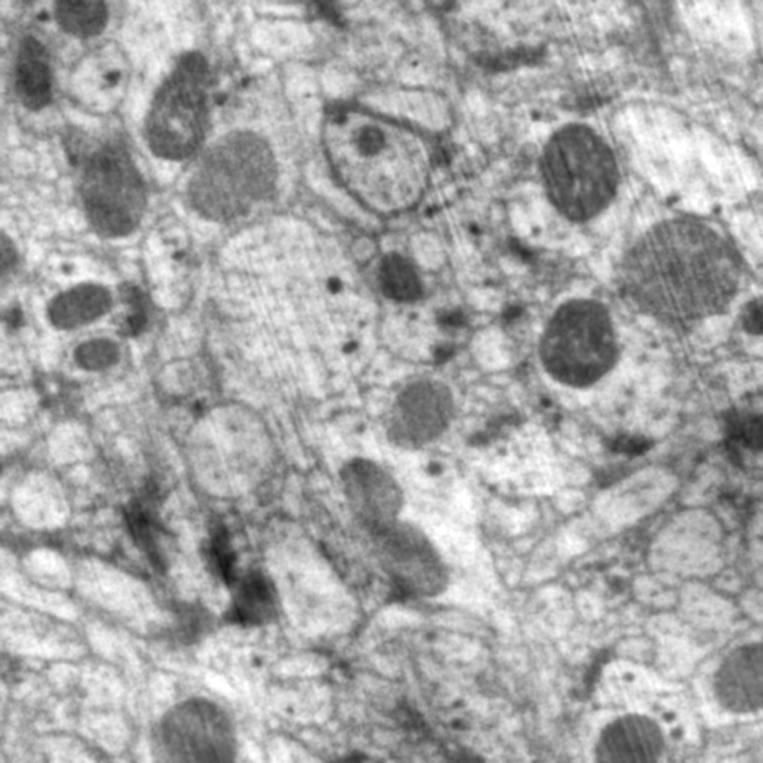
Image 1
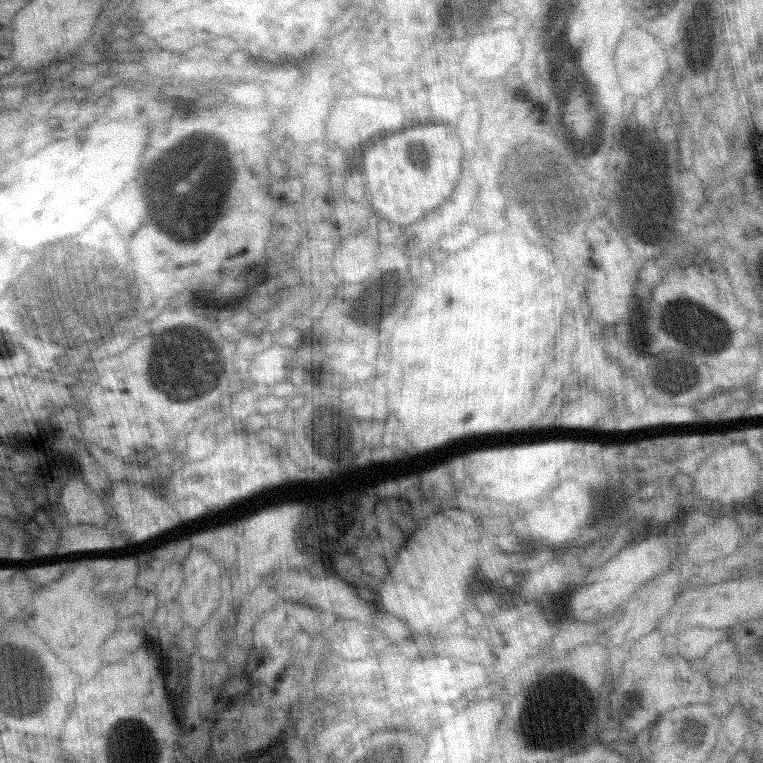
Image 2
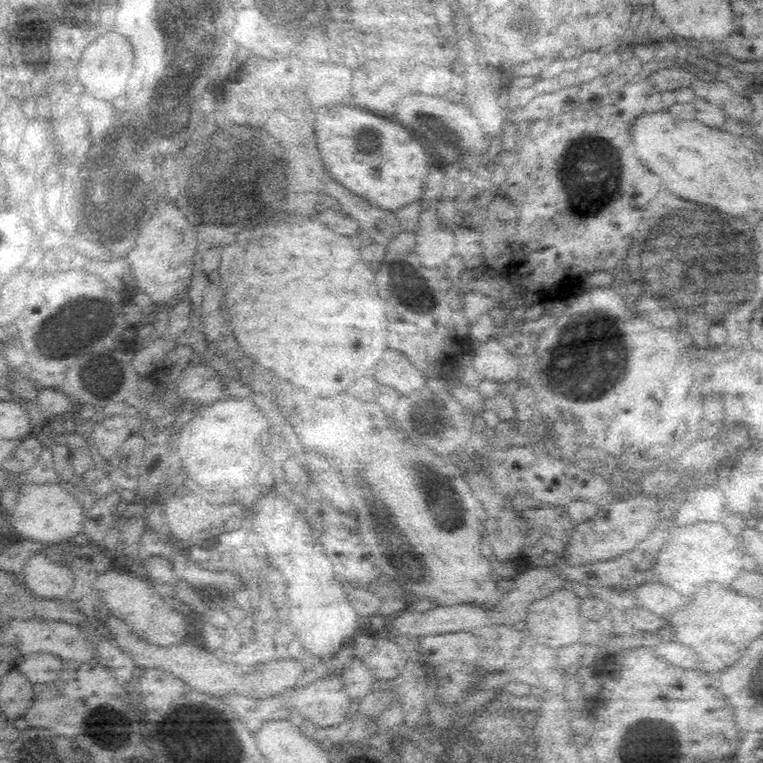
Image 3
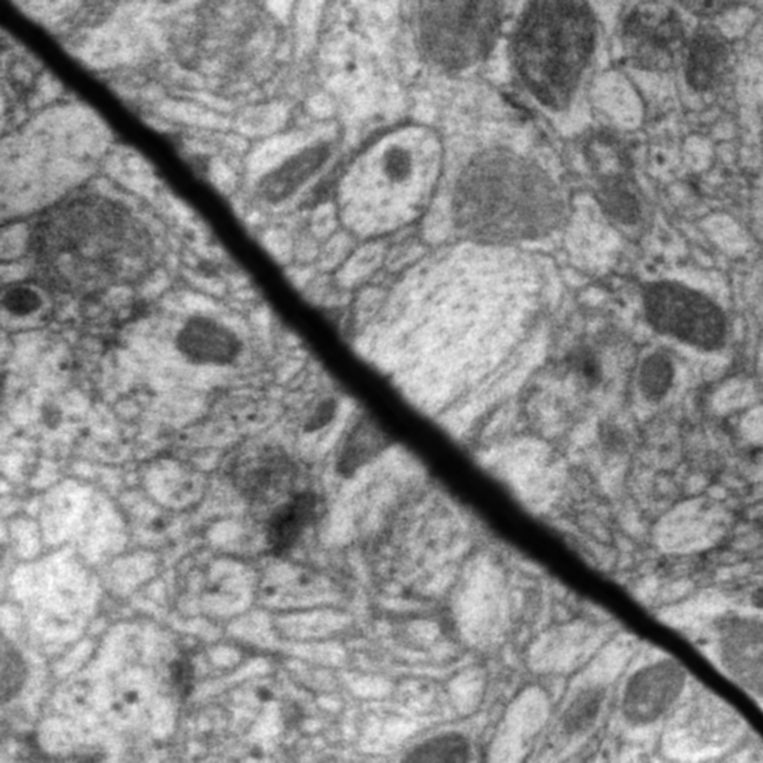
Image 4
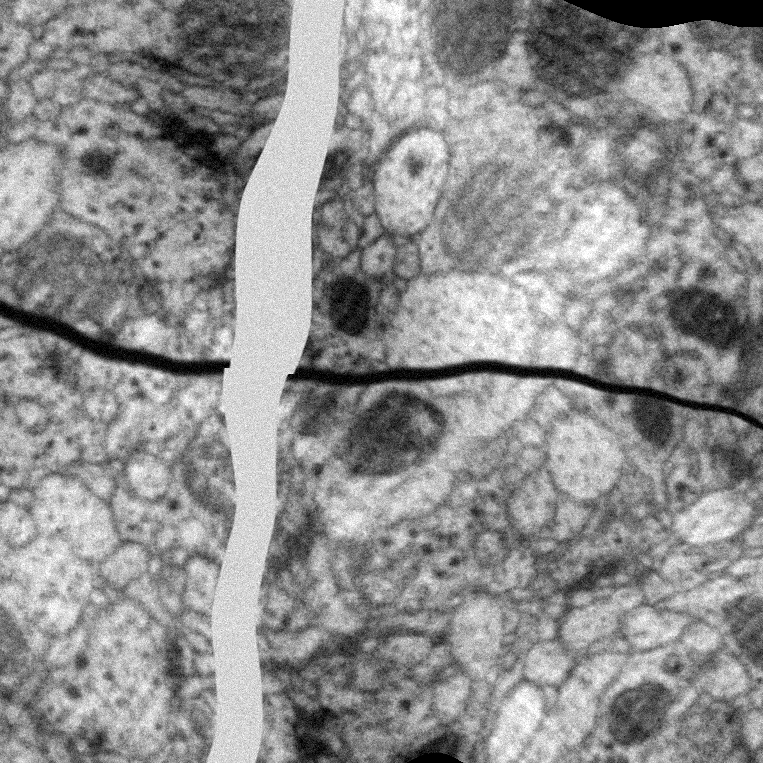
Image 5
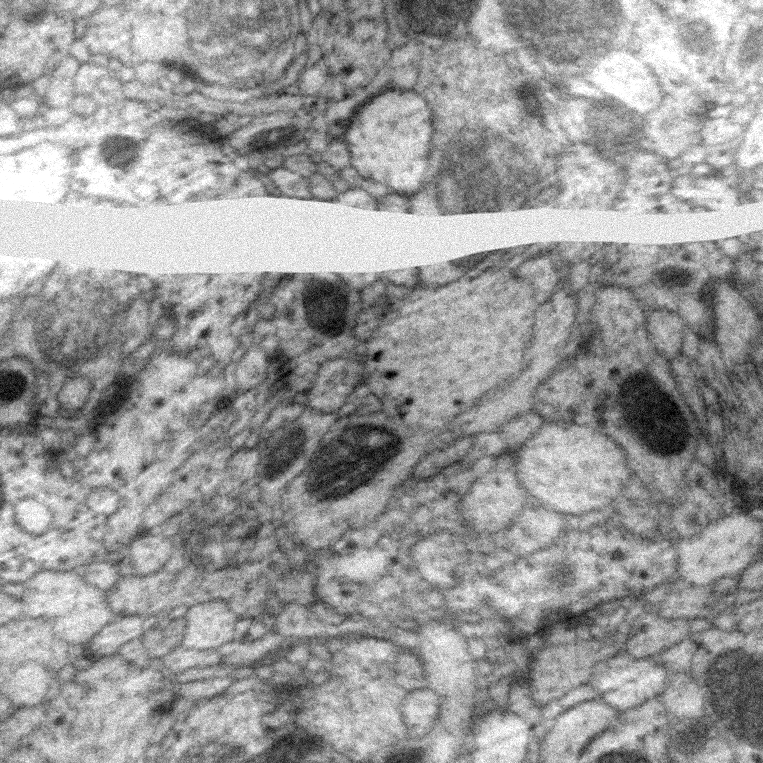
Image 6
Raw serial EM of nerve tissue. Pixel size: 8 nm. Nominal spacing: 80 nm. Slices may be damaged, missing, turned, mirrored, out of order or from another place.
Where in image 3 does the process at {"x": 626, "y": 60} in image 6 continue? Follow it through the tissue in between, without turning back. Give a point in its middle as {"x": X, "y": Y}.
{"x": 105, "y": 67}

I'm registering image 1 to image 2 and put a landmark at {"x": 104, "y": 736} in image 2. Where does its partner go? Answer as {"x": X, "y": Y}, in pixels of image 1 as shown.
{"x": 661, "y": 730}

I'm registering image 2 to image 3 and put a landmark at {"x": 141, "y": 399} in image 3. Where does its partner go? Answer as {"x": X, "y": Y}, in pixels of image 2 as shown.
{"x": 633, "y": 414}

